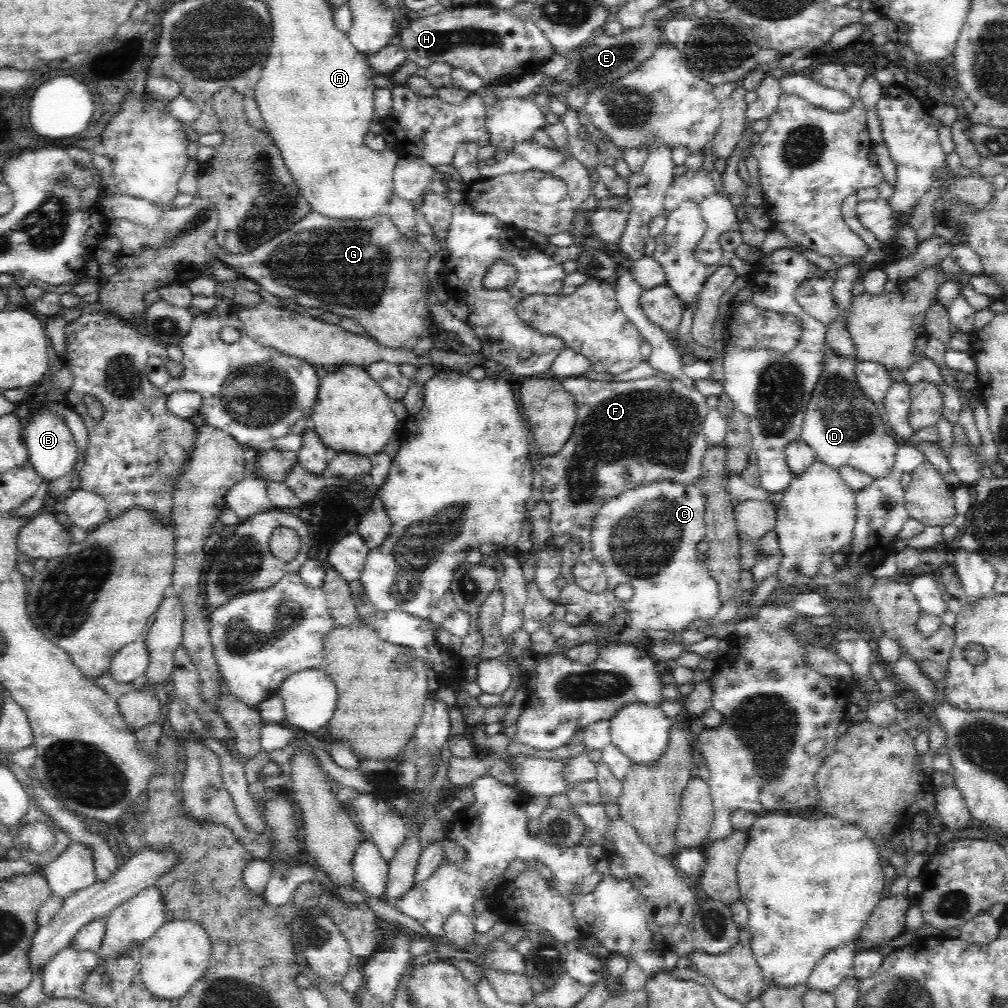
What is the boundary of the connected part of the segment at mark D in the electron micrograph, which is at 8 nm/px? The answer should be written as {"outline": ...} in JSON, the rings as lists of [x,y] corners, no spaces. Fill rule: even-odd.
{"outline":[[[825,340],[823,352],[825,357],[822,360],[822,372],[818,376],[818,382],[816,382],[806,412],[804,412],[799,438],[813,448],[815,458],[832,468],[845,464],[868,474],[873,480],[887,478],[893,471],[900,444],[884,429],[880,414],[881,407],[868,399],[863,389],[858,386],[855,377],[855,366],[859,363],[856,350],[852,355],[838,355]]]}

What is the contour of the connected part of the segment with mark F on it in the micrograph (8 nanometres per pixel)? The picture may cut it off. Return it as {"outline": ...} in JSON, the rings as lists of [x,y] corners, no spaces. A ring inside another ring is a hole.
{"outline":[[[599,376],[559,379],[575,398],[577,421],[570,440],[560,452],[545,455],[540,463],[544,485],[540,489],[544,502],[550,506],[551,536],[580,539],[581,553],[572,568],[576,584],[590,593],[606,590],[606,576],[591,549],[591,530],[594,517],[609,500],[628,490],[650,486],[656,482],[671,482],[684,486],[695,485],[701,476],[702,461],[707,451],[703,426],[708,416],[707,396],[697,388],[688,389],[680,379],[650,377],[628,381],[609,381]]]}

